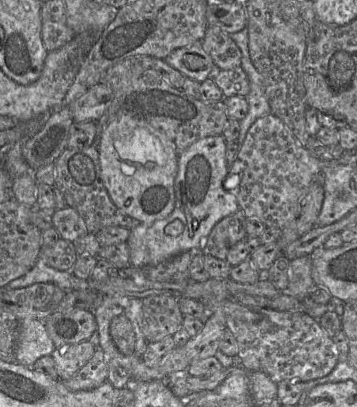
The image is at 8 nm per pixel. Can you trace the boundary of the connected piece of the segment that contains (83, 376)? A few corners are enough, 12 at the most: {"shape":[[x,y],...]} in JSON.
{"shape":[[102,349],[68,380],[71,391],[92,390],[108,378]]}

